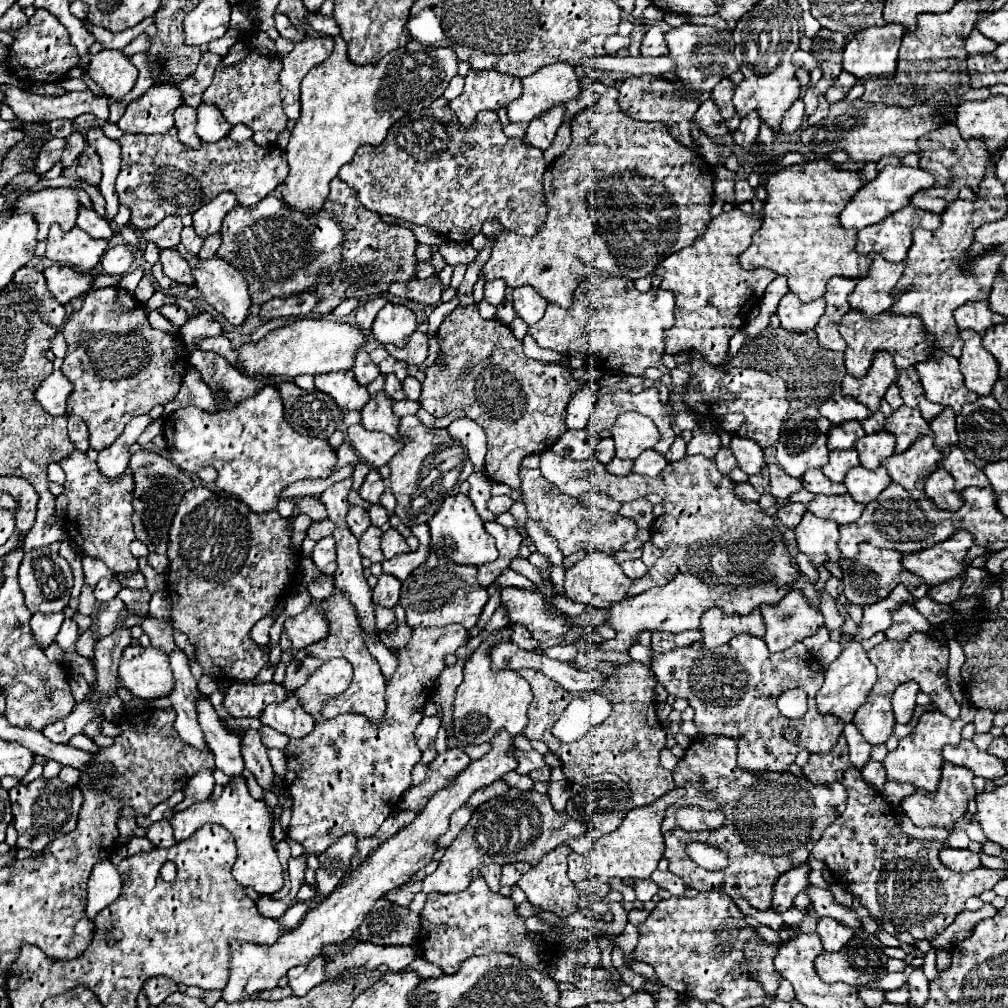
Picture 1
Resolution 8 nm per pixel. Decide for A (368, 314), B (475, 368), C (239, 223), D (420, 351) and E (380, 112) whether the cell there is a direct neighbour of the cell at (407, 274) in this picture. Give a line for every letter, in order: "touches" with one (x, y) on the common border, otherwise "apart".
A: touches (370, 299)
B: apart
C: touches (322, 272)
D: apart
E: touches (328, 192)

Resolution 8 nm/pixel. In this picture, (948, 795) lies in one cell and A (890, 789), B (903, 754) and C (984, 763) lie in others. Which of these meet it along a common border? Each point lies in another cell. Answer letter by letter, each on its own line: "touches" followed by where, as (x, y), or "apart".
A: touches (907, 797)
B: touches (937, 785)
C: touches (961, 766)

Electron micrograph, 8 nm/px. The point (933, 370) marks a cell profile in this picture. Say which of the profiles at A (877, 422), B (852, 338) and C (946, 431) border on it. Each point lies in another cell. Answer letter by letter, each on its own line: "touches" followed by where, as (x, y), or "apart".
A: apart
B: touches (922, 361)
C: touches (952, 409)

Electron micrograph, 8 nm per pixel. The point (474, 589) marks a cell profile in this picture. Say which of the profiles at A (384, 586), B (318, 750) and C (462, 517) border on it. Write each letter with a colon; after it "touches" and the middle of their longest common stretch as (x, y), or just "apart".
A: touches (400, 592)
B: touches (443, 626)
C: touches (452, 560)

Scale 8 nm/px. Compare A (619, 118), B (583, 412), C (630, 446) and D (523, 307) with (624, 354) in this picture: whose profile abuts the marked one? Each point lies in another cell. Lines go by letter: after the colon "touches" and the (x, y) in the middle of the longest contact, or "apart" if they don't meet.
A: touches (586, 278)
B: apart
C: apart
D: touches (541, 317)

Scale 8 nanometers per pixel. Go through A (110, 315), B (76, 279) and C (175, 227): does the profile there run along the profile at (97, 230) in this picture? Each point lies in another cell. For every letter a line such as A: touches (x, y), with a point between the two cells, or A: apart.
A: apart
B: apart
C: apart

